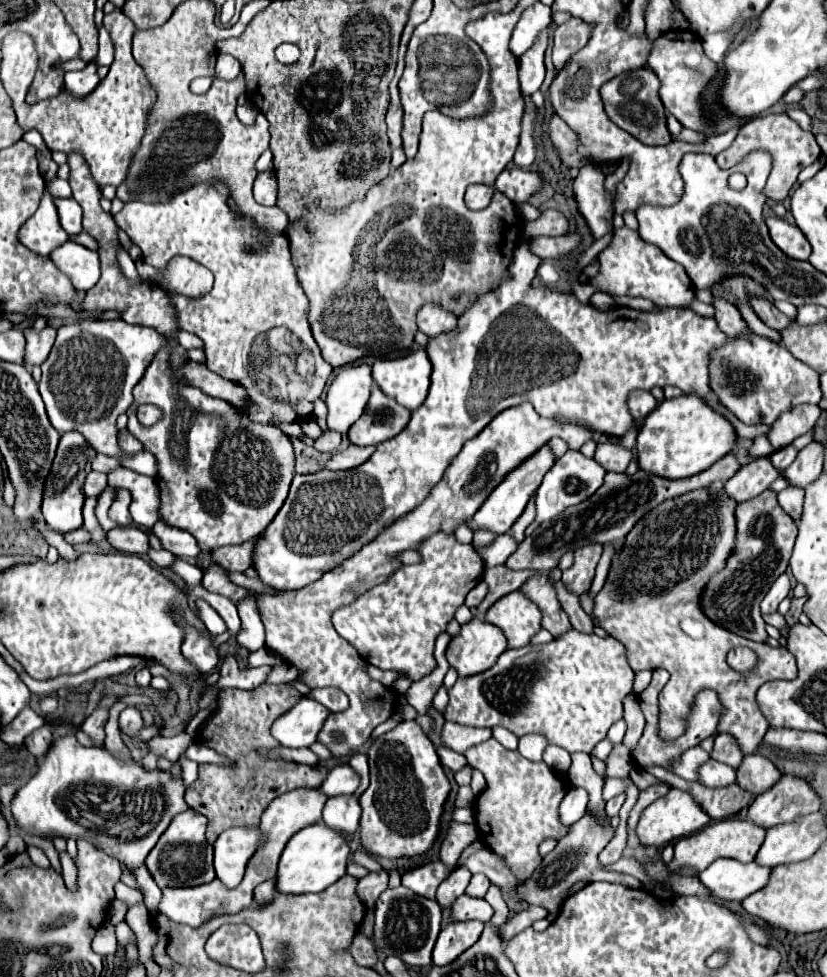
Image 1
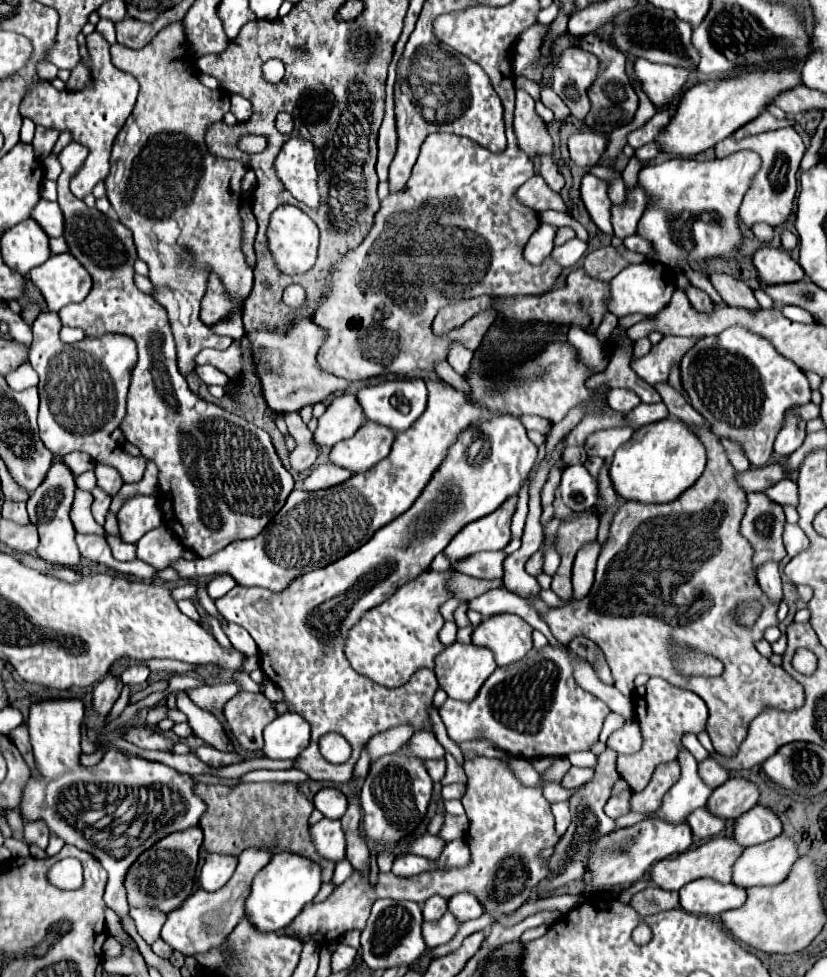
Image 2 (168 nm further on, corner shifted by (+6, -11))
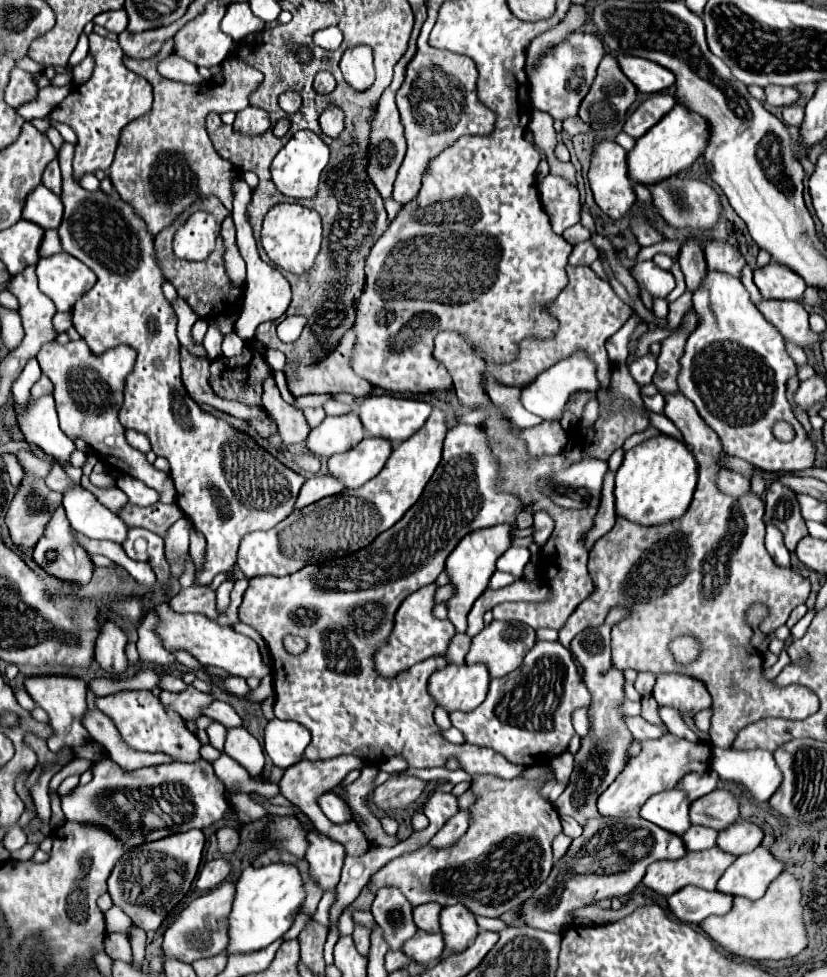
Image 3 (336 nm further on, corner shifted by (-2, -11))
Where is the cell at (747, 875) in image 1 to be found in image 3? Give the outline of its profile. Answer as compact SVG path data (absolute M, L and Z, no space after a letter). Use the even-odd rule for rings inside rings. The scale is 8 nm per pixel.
M684 886L668 898L670 912L688 924L700 924L712 914L726 914L732 906L728 894L718 894L716 890L708 892L694 886Z

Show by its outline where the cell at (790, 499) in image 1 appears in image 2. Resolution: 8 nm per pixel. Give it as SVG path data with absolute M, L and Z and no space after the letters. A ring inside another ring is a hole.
M786 522L786 526L784 526L784 546L786 546L790 558L796 556L798 552L802 552L804 548L808 548L808 538L798 524Z

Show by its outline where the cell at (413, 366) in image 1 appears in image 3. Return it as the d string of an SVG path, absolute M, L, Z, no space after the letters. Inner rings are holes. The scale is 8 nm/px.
M368 396L358 404L358 416L366 434L390 442L408 440L422 428L430 412L432 408L426 402L394 396Z

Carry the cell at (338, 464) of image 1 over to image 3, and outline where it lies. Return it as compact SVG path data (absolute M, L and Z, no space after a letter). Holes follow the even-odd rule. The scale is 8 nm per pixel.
M310 476L306 480L306 484L302 486L300 494L298 494L298 500L294 504L294 510L300 510L308 504L314 504L326 496L334 496L334 494L340 494L344 490L342 482L338 482L334 476Z

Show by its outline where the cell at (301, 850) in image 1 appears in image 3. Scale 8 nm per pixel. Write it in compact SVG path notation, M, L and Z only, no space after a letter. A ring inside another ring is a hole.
M268 864L262 868L254 868L254 866L244 868L236 882L236 894L234 894L232 910L228 914L230 942L226 946L226 952L248 954L262 950L270 946L274 940L282 938L282 934L292 926L302 900L304 900L304 888L296 866Z

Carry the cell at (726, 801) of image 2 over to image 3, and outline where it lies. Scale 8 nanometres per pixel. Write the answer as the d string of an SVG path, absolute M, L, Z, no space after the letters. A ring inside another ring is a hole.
M712 790L690 804L690 822L714 830L724 830L738 820L738 802L726 790Z

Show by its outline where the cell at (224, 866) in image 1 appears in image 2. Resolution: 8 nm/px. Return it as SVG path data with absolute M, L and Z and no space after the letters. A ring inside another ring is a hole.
M208 854L204 862L204 872L200 872L198 878L198 886L208 892L222 888L234 874L236 866L238 858L232 854Z

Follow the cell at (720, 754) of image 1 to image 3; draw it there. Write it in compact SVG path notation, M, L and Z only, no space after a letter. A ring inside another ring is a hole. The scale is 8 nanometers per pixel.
M708 770L706 774L686 774L678 784L676 788L684 790L686 792L686 798L688 800L698 800L700 796L712 792L716 788L716 782L718 782L718 774L714 770Z

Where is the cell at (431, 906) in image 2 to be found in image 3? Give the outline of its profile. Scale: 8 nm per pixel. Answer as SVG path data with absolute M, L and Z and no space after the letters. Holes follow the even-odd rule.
M432 902L414 908L416 928L424 932L440 932L440 910L442 906L434 906Z

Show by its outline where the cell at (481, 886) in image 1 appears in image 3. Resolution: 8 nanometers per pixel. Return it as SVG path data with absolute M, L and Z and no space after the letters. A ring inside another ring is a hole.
M446 906L440 912L440 926L444 936L444 950L462 952L468 948L470 940L478 934L476 918L464 906Z

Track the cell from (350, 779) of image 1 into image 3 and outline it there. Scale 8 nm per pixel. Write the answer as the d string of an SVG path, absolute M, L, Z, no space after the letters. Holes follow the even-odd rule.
M336 792L322 794L322 798L318 798L318 804L322 812L328 816L328 820L332 820L334 824L346 824L352 820L352 812L348 804Z

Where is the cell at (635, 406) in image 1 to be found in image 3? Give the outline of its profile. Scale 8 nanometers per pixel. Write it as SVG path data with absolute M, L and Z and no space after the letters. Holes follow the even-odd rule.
M646 354L646 356L642 356L630 364L630 374L634 376L634 380L640 386L650 384L654 372L656 372L656 356L652 356L652 354Z

